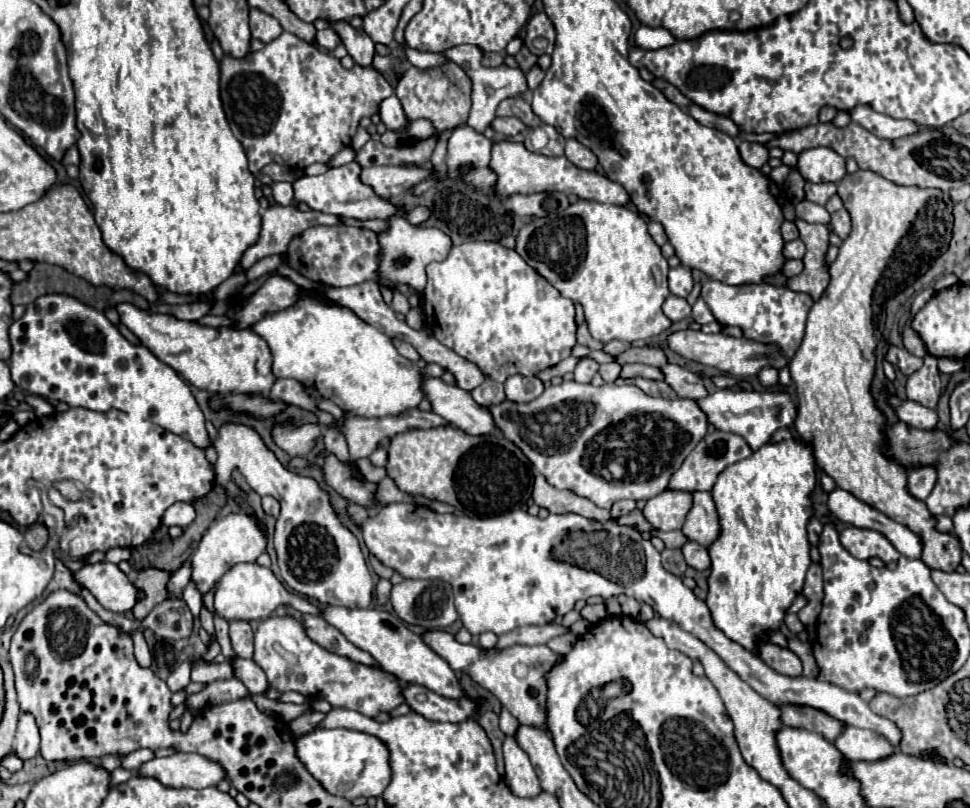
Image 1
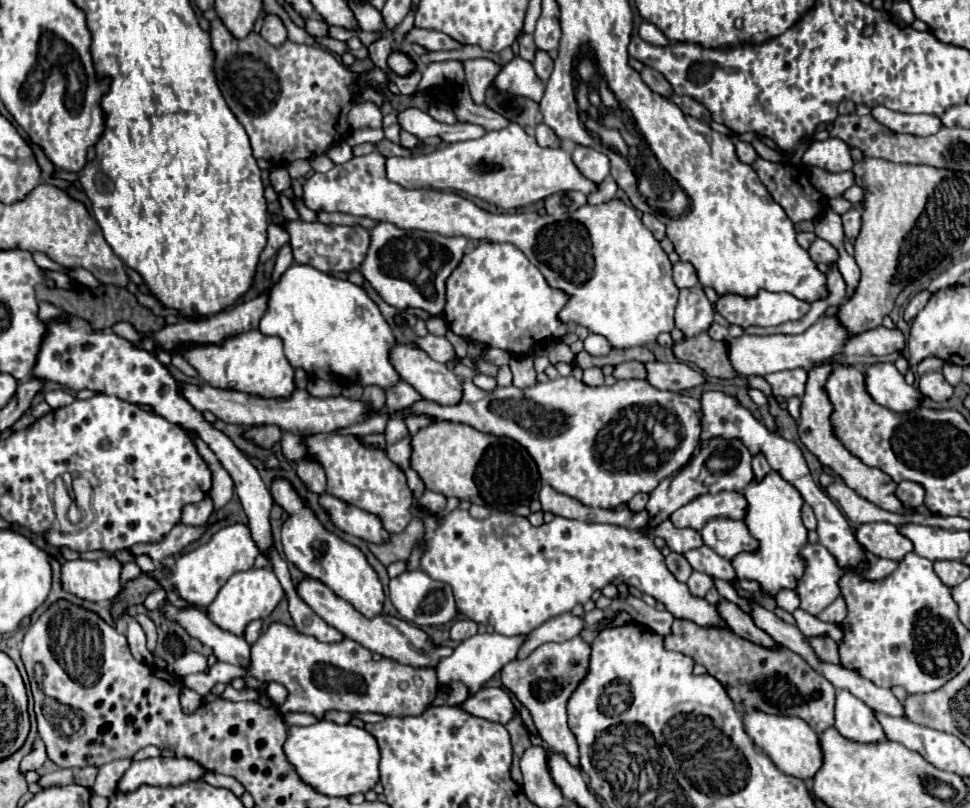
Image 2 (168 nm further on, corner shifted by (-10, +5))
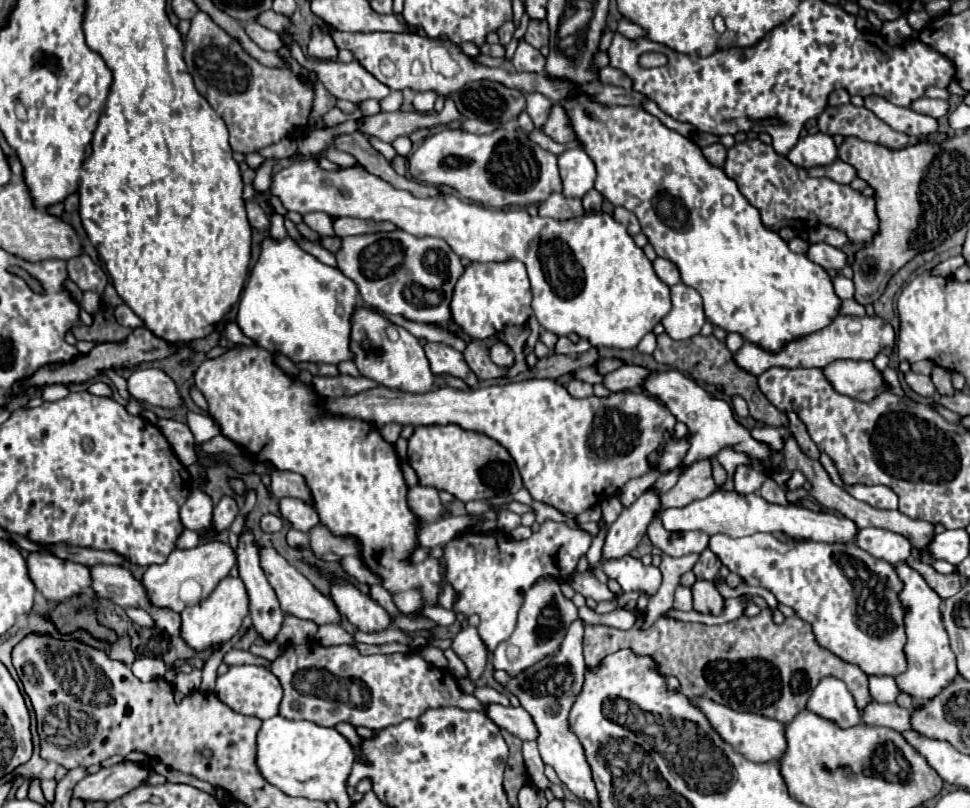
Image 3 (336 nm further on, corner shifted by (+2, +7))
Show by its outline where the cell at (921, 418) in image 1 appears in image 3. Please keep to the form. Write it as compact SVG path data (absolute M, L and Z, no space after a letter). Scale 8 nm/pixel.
M837 360L823 368L831 386L845 396L855 400L873 400L879 392L889 392L891 386L883 380L883 372L873 362Z

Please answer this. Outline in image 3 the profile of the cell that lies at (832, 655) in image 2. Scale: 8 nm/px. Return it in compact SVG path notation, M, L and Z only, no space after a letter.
M755 598L755 604L761 608L759 616L741 616L735 622L717 626L659 618L651 628L641 630L641 614L637 624L625 632L609 626L585 624L585 662L587 666L597 666L607 654L617 652L619 648L631 648L637 654L653 656L661 666L661 674L677 676L685 696L703 696L733 710L761 714L783 724L789 724L807 708L811 692L827 676L845 680L857 708L865 708L871 696L867 690L867 674L861 668L839 660L839 656L827 652L827 648L819 648L819 642L811 632L811 624L805 620L785 618L785 622L777 626L771 620L765 600Z

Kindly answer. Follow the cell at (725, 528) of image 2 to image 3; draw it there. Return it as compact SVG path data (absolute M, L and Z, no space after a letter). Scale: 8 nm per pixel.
M761 532L743 538L713 534L709 550L747 584L771 590L779 604L793 608L813 626L817 642L845 662L857 664L865 674L897 676L905 670L903 610L897 600L901 580L889 562L873 558L857 544L781 542Z

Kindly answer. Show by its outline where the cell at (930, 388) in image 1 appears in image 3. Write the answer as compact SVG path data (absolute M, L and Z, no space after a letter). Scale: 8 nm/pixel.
M909 370L905 374L905 382L909 384L911 390L915 390L919 396L933 396L935 394L935 386L931 382L931 376L923 376L923 374L917 374L913 370Z

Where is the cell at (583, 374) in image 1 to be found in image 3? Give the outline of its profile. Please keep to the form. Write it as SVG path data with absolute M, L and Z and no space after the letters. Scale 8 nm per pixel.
M573 378L569 384L567 384L567 390L575 396L575 398L585 398L585 396L591 396L593 394L593 386L583 382L583 380L577 380Z

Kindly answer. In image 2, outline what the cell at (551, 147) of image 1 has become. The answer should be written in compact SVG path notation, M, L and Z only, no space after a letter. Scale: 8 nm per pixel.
M539 124L535 130L535 138L539 146L549 146L549 148L557 148L561 146L561 140L557 138L557 134L547 126L547 124Z

